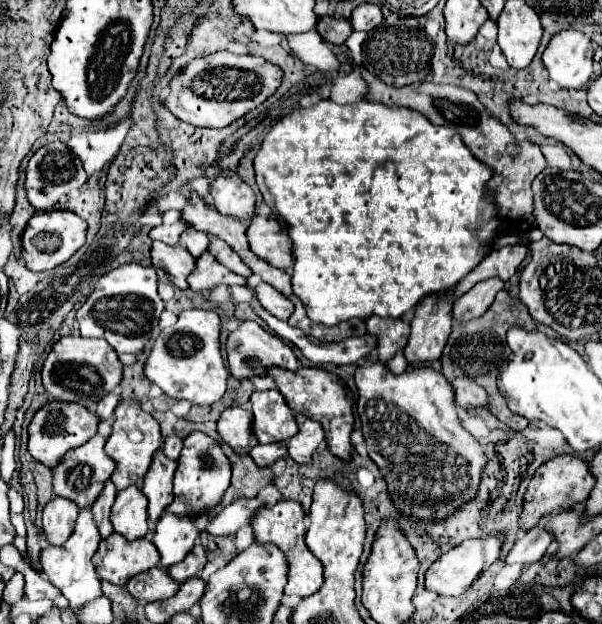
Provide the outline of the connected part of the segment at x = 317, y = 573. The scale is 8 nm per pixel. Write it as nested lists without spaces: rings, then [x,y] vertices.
[[[279,500],[275,506],[259,508],[251,518],[253,536],[259,544],[275,544],[289,564],[285,594],[297,594],[301,598],[315,594],[323,584],[323,564],[309,552],[305,546],[305,524],[303,524],[303,508],[293,500]]]

